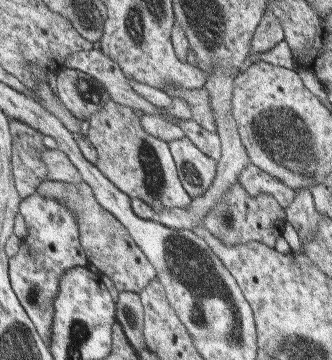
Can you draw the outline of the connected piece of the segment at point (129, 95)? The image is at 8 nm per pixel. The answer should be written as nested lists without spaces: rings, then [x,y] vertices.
[[[84,50],[68,56],[66,67],[81,70],[98,78],[111,93],[113,100],[140,109],[146,114],[162,114],[164,110],[134,88],[118,62],[101,50]]]

